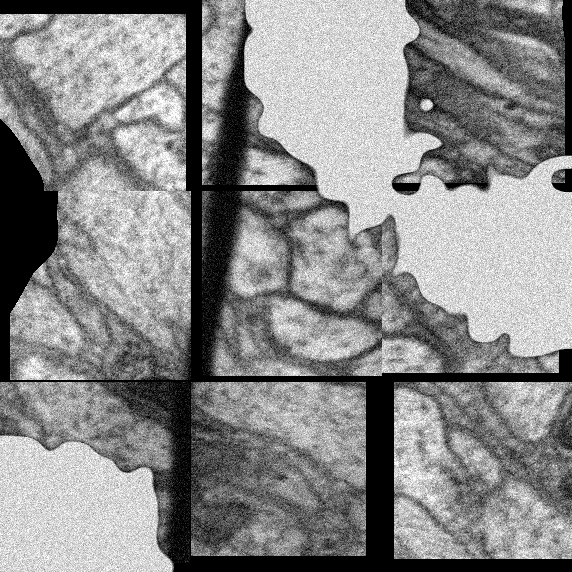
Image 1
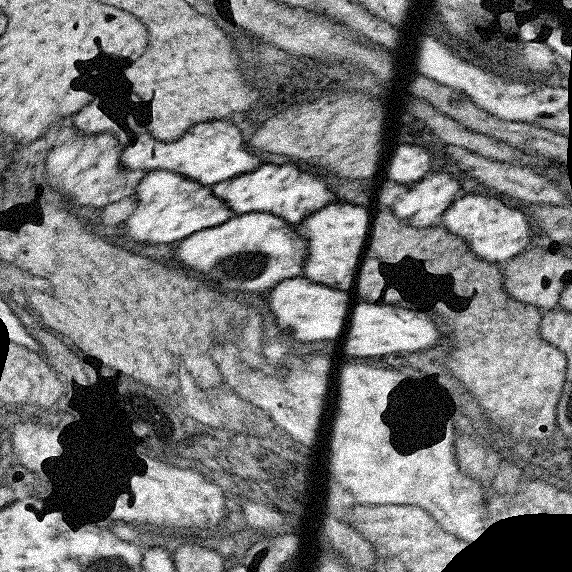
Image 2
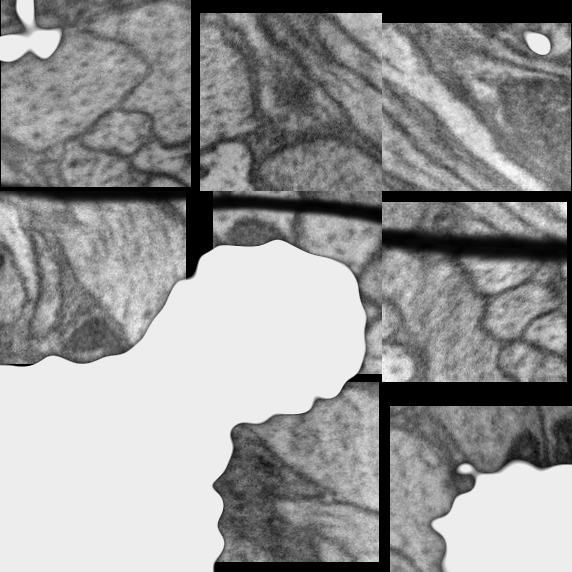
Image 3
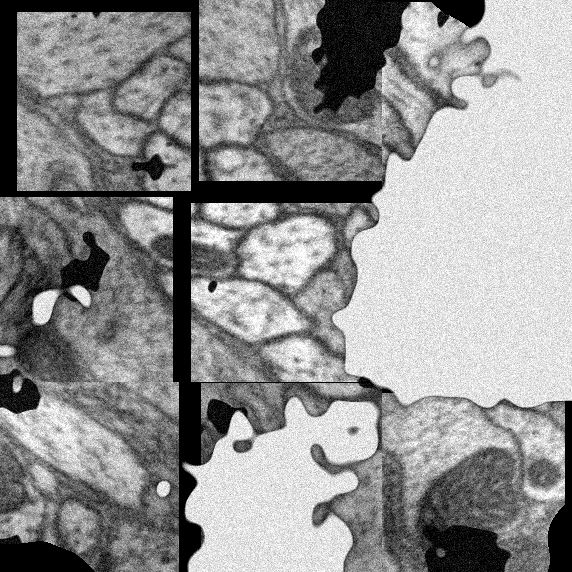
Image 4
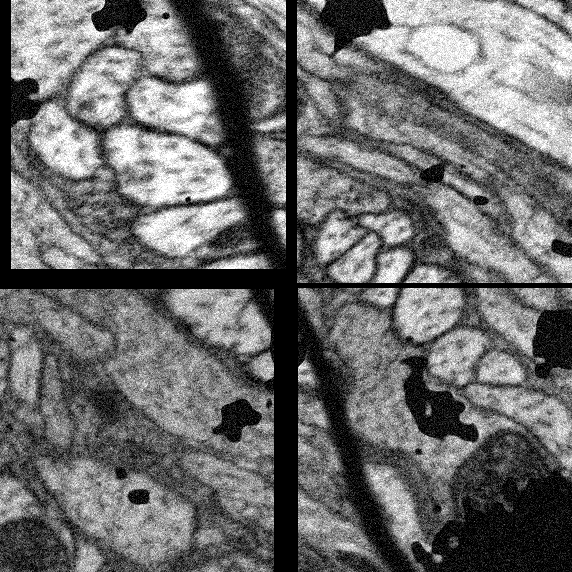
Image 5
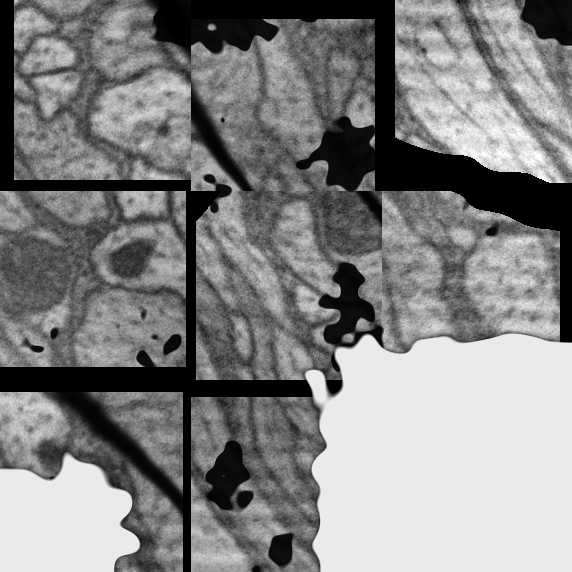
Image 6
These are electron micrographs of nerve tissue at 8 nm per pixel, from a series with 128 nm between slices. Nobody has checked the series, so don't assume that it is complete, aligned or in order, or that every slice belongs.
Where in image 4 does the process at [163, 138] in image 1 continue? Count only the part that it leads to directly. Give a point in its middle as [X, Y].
[115, 132]

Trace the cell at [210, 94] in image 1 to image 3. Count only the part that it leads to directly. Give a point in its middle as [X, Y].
[206, 89]

